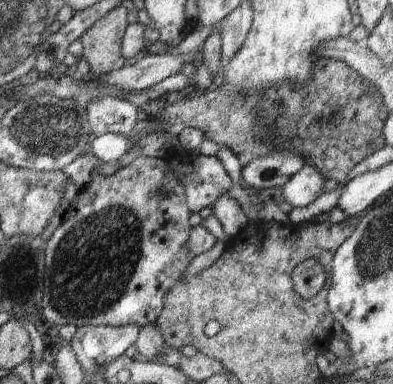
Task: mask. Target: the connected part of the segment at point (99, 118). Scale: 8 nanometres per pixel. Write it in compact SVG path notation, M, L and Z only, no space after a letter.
M112 95L96 97L96 99L84 103L84 106L94 137L120 134L127 138L130 131L139 122L140 108Z

